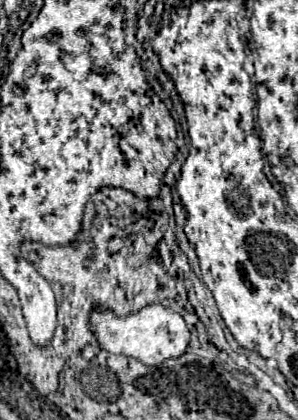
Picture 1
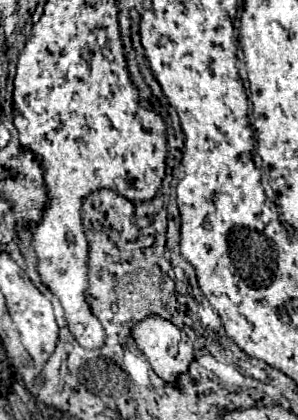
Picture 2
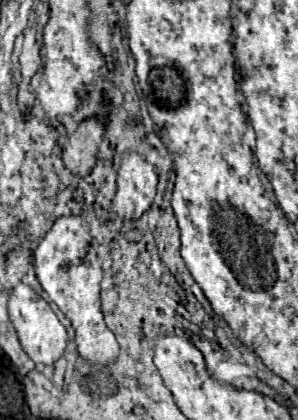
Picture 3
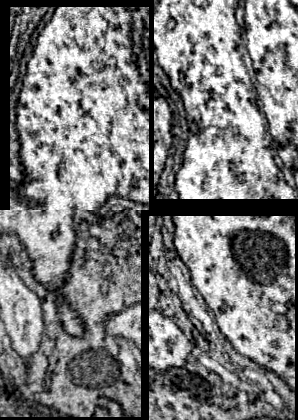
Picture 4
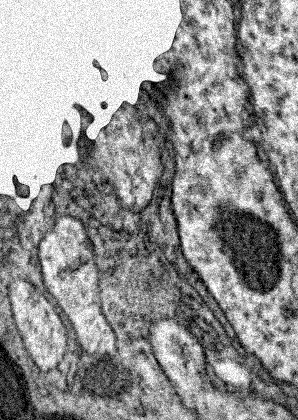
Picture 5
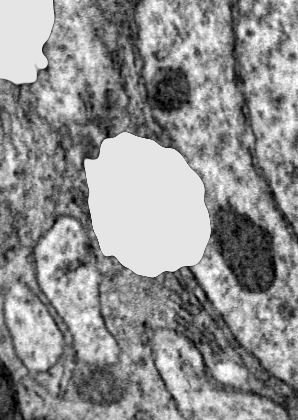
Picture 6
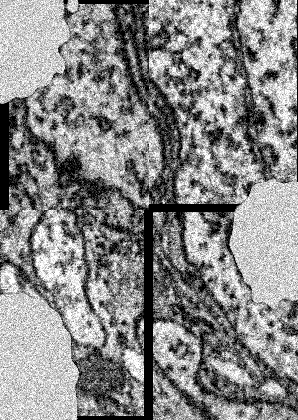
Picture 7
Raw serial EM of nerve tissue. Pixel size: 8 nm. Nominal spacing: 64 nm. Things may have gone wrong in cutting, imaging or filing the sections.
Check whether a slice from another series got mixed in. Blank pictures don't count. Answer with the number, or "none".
none

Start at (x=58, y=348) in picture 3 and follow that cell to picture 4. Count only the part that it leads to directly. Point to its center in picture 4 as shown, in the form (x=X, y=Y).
(x=20, y=307)

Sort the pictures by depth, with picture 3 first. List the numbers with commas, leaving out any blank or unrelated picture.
3, 6, 5, 7, 2, 4, 1

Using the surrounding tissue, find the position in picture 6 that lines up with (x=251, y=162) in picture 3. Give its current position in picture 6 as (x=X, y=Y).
(x=250, y=164)

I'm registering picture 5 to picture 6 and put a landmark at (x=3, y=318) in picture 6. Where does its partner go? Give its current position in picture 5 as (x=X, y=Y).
(x=12, y=318)

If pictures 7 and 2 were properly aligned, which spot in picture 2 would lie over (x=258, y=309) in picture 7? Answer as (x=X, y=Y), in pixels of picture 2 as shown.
(x=252, y=310)

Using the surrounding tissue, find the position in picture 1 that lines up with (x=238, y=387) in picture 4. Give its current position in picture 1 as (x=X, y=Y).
(x=242, y=386)

